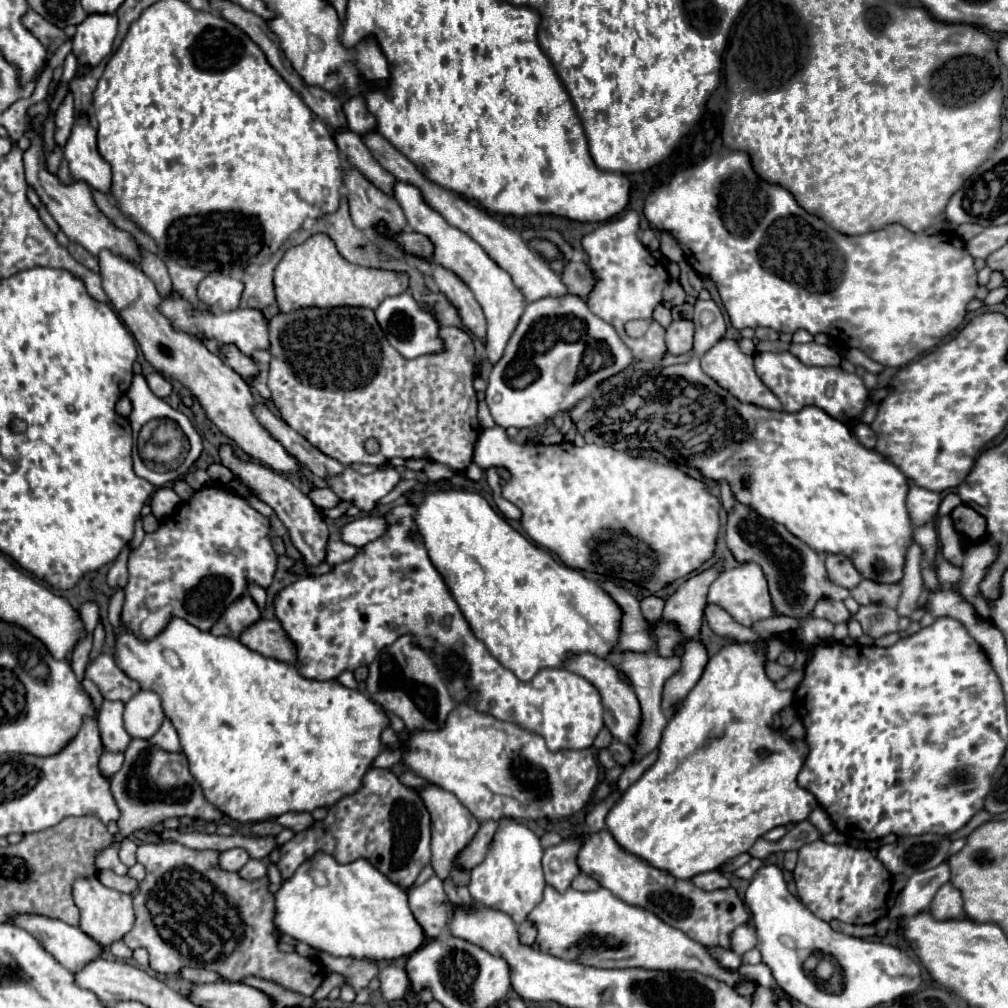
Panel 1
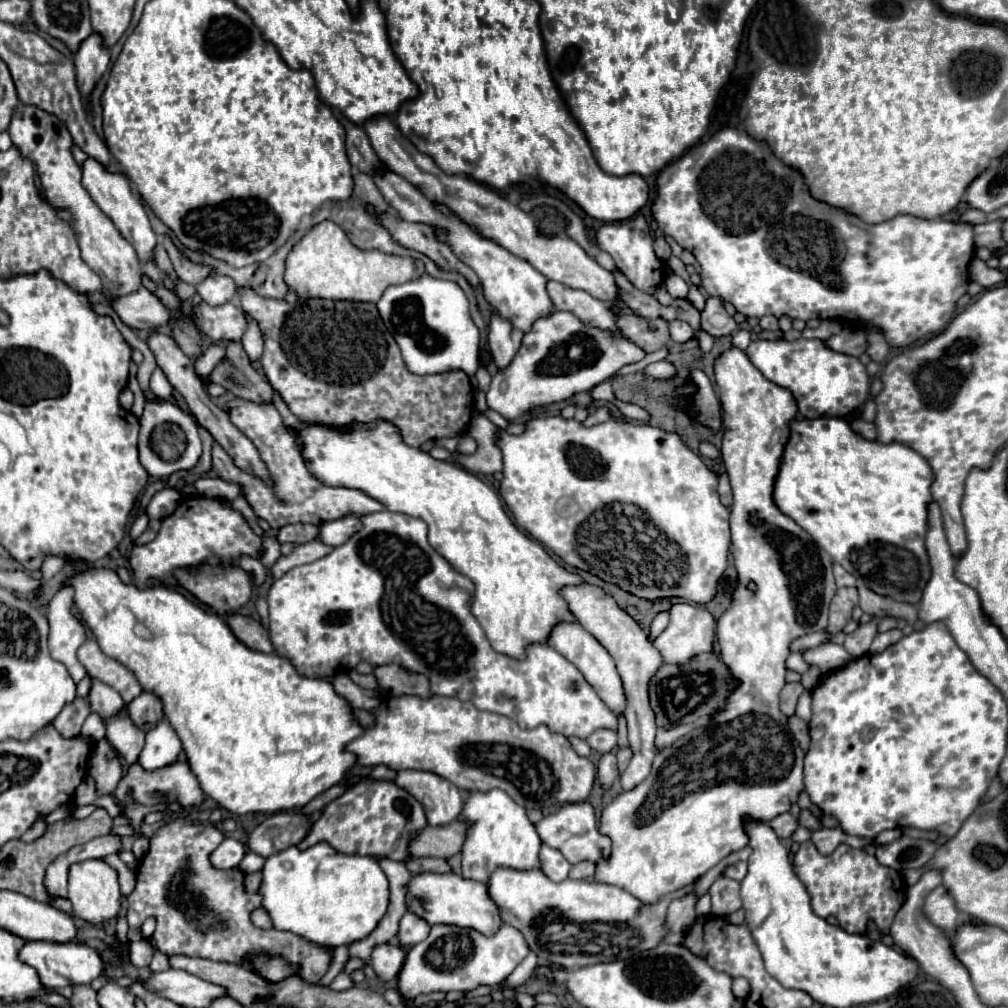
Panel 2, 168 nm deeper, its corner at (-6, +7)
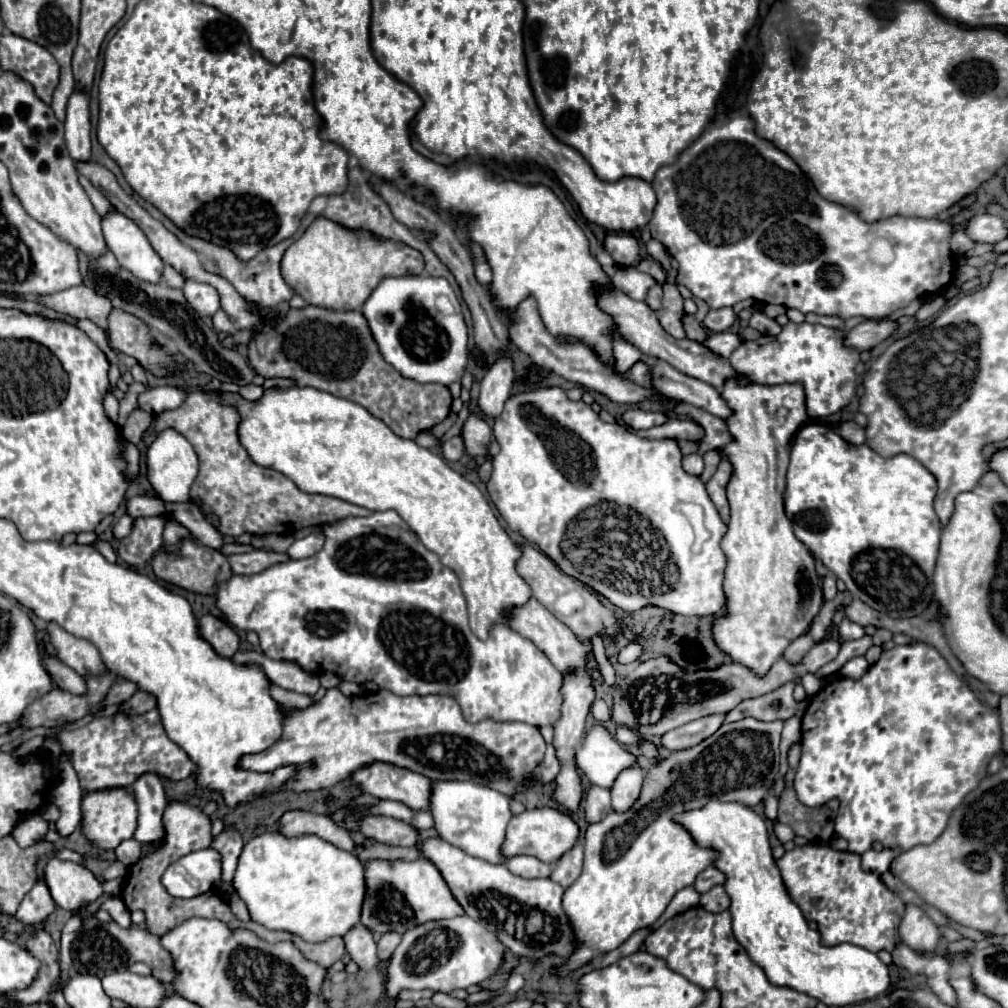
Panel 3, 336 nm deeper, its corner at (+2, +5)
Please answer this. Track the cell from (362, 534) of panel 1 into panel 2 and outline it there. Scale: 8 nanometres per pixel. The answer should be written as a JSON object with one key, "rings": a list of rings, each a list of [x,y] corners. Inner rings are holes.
{"rings":[[[346,515],[346,517],[338,519],[338,521],[322,523],[318,539],[320,539],[324,545],[338,547],[338,545],[346,543],[360,527],[362,527],[362,523],[360,523],[360,519],[358,519],[356,515]]]}

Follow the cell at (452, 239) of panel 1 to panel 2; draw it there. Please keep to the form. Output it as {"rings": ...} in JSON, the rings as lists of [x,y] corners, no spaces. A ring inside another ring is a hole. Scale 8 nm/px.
{"rings":[[[494,313],[490,321],[490,351],[494,357],[494,363],[502,369],[510,365],[510,359],[514,359],[520,343],[522,343],[522,331],[514,329],[506,319],[502,319],[498,313]]]}

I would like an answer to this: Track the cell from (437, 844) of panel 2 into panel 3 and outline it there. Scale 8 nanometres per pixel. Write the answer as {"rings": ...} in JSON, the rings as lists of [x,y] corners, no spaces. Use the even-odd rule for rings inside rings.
{"rings":[[[366,817],[362,821],[362,833],[368,839],[392,847],[414,847],[422,841],[420,831],[414,825],[394,821],[390,817]]]}

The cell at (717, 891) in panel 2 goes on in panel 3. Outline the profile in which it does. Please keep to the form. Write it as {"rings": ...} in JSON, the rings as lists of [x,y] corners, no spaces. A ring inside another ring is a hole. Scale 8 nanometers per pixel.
{"rings":[[[716,885],[714,889],[710,889],[708,893],[704,893],[700,897],[700,905],[710,911],[710,913],[720,913],[728,909],[728,893],[724,889],[724,885]]]}

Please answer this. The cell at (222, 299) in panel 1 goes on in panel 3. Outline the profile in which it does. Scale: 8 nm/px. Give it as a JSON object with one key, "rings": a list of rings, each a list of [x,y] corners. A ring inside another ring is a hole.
{"rings":[[[186,281],[182,291],[184,291],[186,301],[192,305],[192,309],[200,315],[214,315],[220,309],[218,291],[208,283]]]}

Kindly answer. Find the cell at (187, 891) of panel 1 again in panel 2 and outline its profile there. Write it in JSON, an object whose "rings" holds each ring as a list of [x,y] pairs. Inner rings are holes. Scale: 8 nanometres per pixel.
{"rings":[[[178,817],[164,823],[150,837],[150,849],[142,857],[136,873],[136,887],[128,895],[128,923],[136,929],[146,917],[156,919],[154,939],[166,955],[188,955],[212,961],[242,965],[246,955],[282,955],[300,965],[306,983],[318,983],[332,963],[332,949],[310,943],[294,933],[278,929],[260,929],[252,925],[250,913],[260,907],[262,897],[244,891],[244,873],[240,869],[220,871],[210,865],[210,853],[222,843],[224,835],[214,825],[196,825]]]}

